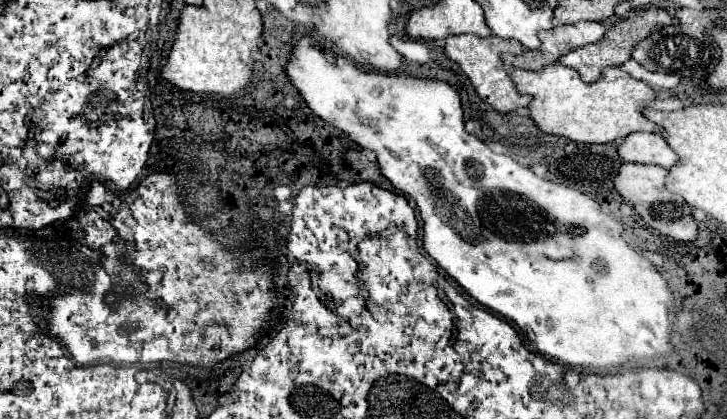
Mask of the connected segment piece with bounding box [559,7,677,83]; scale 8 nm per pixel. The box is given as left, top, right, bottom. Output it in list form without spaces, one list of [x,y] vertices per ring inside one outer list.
[[[659,7],[641,9],[641,11],[635,11],[631,17],[627,17],[625,21],[621,19],[619,23],[615,23],[605,33],[605,39],[601,39],[601,43],[593,43],[593,45],[585,45],[585,47],[579,47],[575,51],[569,51],[559,61],[565,67],[575,69],[585,83],[595,83],[601,79],[605,67],[621,67],[625,61],[629,61],[633,49],[645,39],[645,35],[651,35],[655,27],[665,27],[665,25],[675,25],[675,23],[677,23],[677,19],[671,17],[665,9],[659,9]]]

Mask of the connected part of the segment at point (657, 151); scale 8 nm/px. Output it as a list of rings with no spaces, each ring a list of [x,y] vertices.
[[[633,133],[625,137],[619,145],[619,157],[625,163],[647,163],[665,169],[679,163],[679,157],[657,133]]]

